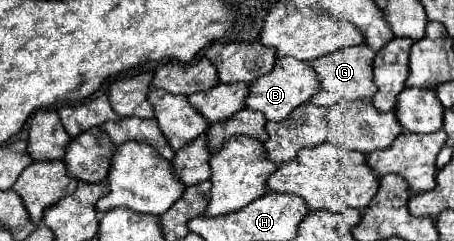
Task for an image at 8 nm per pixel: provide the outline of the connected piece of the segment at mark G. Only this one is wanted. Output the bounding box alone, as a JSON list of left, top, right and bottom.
[309,43,377,107]

